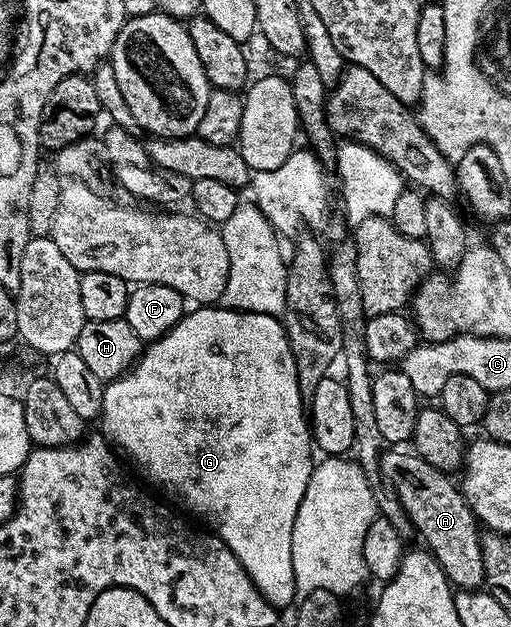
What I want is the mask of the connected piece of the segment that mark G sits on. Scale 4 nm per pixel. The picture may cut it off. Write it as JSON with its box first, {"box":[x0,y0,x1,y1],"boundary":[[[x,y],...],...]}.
{"box":[99,307,315,611],"boundary":[[[197,307],[194,310],[194,313],[193,310],[186,312],[185,316],[181,318],[181,322],[175,327],[171,327],[171,331],[167,331],[167,335],[152,342],[137,358],[129,372],[106,384],[99,425],[106,429],[104,432],[107,434],[108,440],[122,454],[125,452],[145,472],[146,479],[151,484],[158,485],[170,497],[168,500],[174,506],[182,505],[186,509],[186,511],[184,510],[186,514],[194,513],[198,517],[198,519],[196,518],[198,522],[206,521],[206,523],[201,523],[216,533],[219,539],[223,539],[223,543],[227,543],[227,547],[231,547],[235,559],[239,559],[239,563],[243,563],[247,575],[251,575],[259,592],[273,604],[274,609],[284,611],[289,604],[292,606],[299,597],[297,568],[293,566],[291,559],[291,535],[295,527],[295,515],[299,511],[299,503],[303,503],[303,495],[307,491],[309,476],[313,474],[315,464],[315,456],[313,457],[315,446],[311,440],[307,406],[302,403],[299,395],[299,379],[295,371],[293,352],[285,334],[284,324],[276,317],[261,313],[241,312],[226,307]]]}

